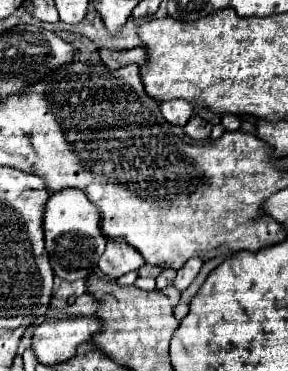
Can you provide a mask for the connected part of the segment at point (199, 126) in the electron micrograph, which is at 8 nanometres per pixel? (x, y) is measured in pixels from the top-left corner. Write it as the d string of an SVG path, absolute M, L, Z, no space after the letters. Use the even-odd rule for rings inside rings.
M191 115L191 119L187 121L187 125L183 127L185 135L191 137L191 139L207 139L209 133L211 133L211 125L207 121L203 121L201 117L197 115Z

